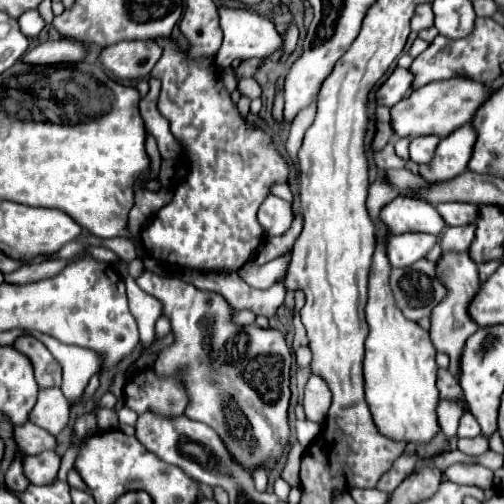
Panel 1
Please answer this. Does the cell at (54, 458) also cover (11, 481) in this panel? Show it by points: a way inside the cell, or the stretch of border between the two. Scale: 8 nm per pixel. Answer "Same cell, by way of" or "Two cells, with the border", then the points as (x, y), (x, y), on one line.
Two cells, with the border (25, 455), (25, 458), (23, 458), (23, 468), (27, 480), (31, 484)

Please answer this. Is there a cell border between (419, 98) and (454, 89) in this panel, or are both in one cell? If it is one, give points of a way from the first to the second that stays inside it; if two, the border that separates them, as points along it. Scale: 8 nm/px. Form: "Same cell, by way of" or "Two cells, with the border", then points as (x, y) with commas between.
Same cell, by way of (437, 93)

